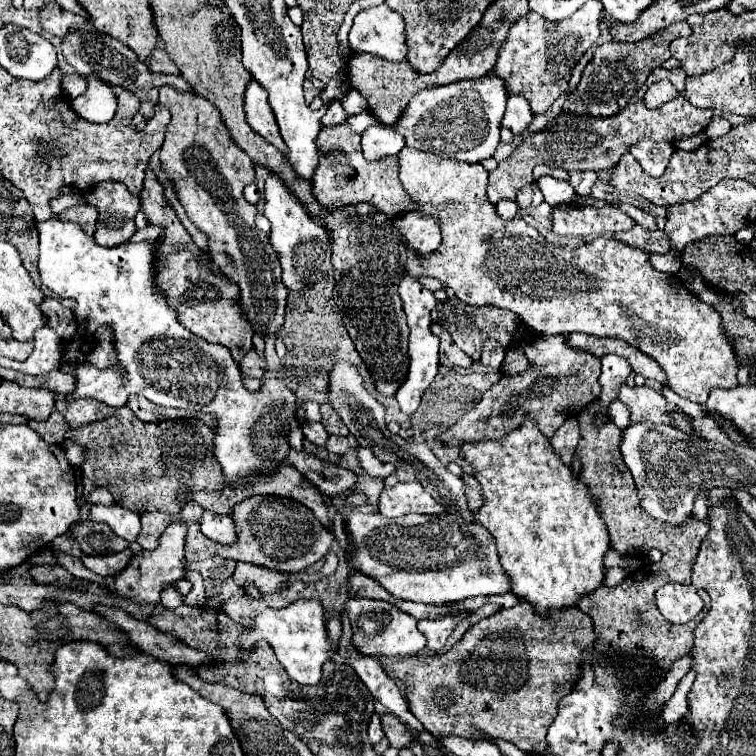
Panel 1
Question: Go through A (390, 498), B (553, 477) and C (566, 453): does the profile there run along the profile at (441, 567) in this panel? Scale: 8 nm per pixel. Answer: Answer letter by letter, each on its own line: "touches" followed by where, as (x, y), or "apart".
A: touches (407, 513)
B: touches (496, 553)
C: apart

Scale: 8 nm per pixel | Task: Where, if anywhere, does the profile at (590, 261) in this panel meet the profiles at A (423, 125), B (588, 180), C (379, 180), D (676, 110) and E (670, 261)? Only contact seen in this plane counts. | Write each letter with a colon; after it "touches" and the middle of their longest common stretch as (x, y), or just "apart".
A: touches (442, 156)
B: apart
C: touches (403, 185)
D: touches (485, 191)
E: touches (658, 270)

